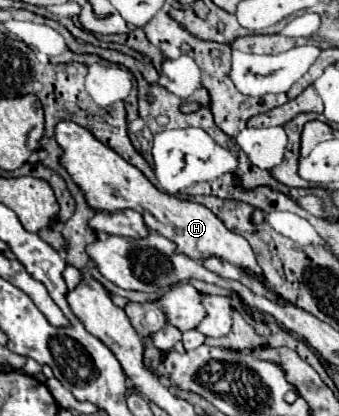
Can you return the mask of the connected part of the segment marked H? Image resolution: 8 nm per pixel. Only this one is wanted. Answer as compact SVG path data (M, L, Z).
M68 120L58 122L54 130L54 138L58 146L62 148L62 156L60 156L62 168L78 184L78 188L82 190L92 210L108 210L108 212L124 210L124 208L136 210L142 214L148 230L158 232L176 244L176 252L186 254L188 258L198 262L210 256L230 262L242 272L254 276L264 286L264 296L268 300L284 306L284 300L266 284L266 278L262 278L264 276L262 268L258 266L248 240L228 230L206 206L194 204L188 200L178 200L176 196L160 192L154 184L150 184L150 180L136 166L128 164L120 154L116 154L112 148L96 140L86 128L74 122L68 122Z

